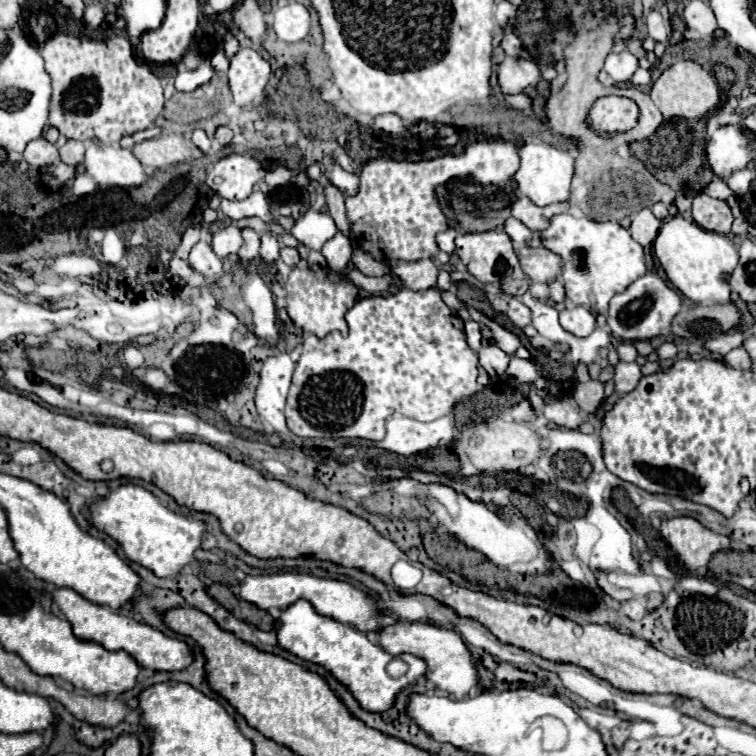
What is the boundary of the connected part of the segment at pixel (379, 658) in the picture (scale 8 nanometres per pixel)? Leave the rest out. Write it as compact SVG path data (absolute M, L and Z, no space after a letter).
M300 599L292 607L282 611L282 615L278 617L276 635L278 635L280 647L298 655L304 661L312 661L312 663L326 667L342 685L346 685L354 693L354 697L358 699L358 703L364 709L374 711L374 713L388 711L394 705L396 695L400 695L400 691L404 687L416 683L428 671L428 665L424 659L420 659L416 655L404 655L402 659L404 659L404 663L408 663L408 673L398 679L390 677L386 673L386 665L394 657L388 651L384 651L382 647L368 641L368 637L364 633L356 631L354 627L318 613L314 609L314 605L306 599Z

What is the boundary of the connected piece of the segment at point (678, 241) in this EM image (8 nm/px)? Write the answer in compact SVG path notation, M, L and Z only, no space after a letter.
M676 215L664 221L664 225L660 227L658 237L652 243L652 255L658 259L670 283L692 303L704 305L704 303L730 301L732 291L728 281L724 281L724 277L734 271L738 263L738 251L728 241L726 235L708 231L698 223L688 221L682 215Z

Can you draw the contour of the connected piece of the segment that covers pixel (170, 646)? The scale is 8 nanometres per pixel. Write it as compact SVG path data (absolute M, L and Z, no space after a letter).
M56 589L50 593L50 597L60 605L62 613L66 615L66 619L72 623L72 631L78 639L88 639L88 641L96 641L102 647L106 647L108 651L126 651L132 657L136 657L136 661L144 667L144 669L154 669L154 671L180 671L186 669L192 661L192 649L176 637L168 637L162 631L140 623L132 617L126 617L122 613L112 611L110 607L92 603L88 599L84 599L82 595L78 595L72 589Z

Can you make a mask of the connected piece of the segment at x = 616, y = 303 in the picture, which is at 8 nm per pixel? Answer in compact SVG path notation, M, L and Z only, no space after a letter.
M646 273L636 283L632 283L624 293L614 295L608 307L608 327L614 335L630 341L652 339L670 329L672 319L682 307L682 297L672 289L658 273Z

